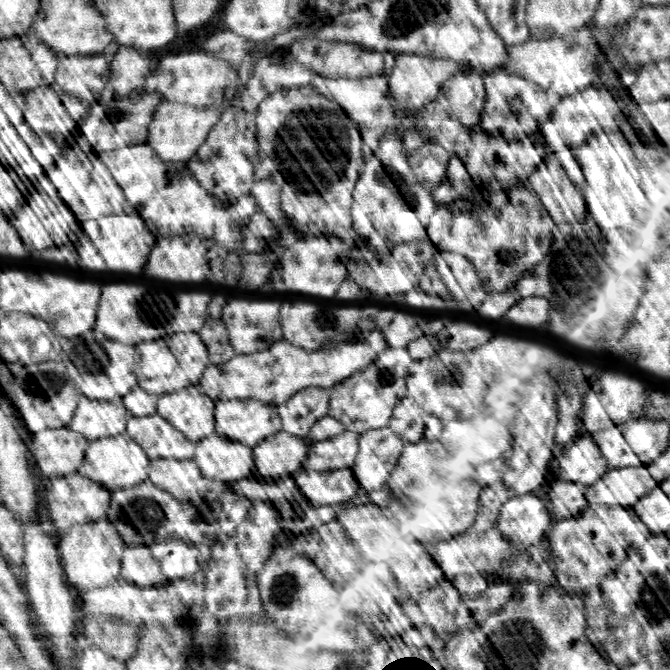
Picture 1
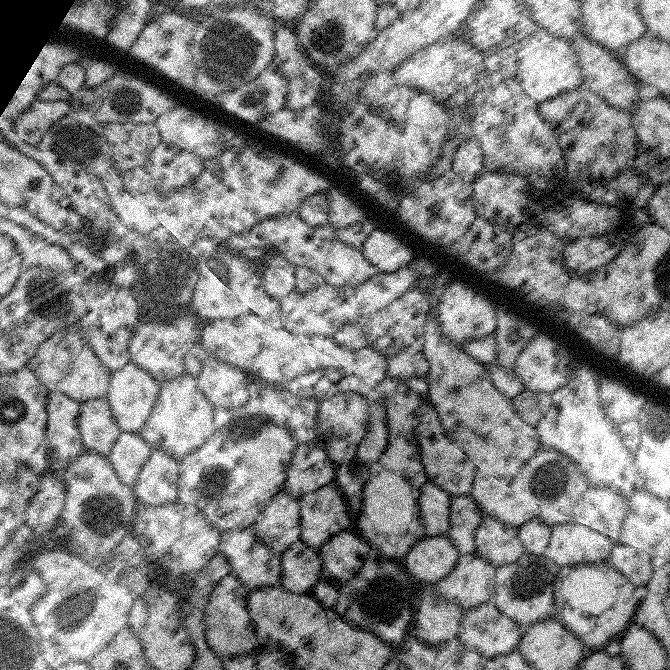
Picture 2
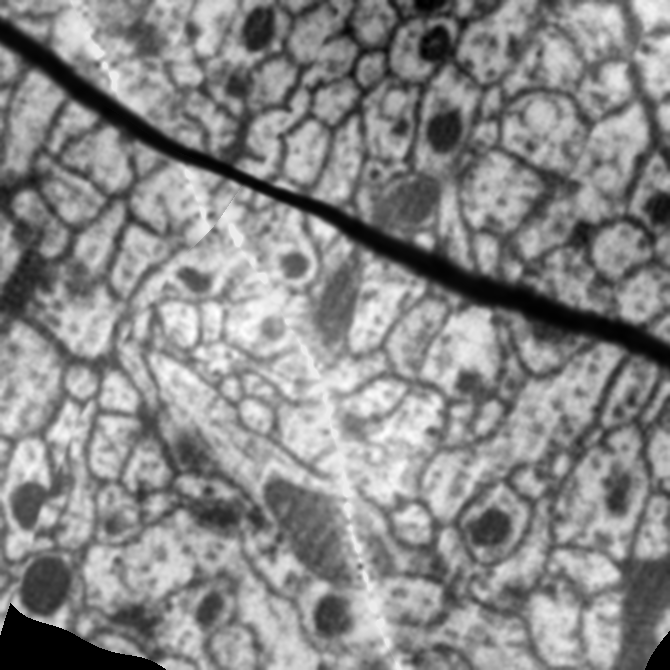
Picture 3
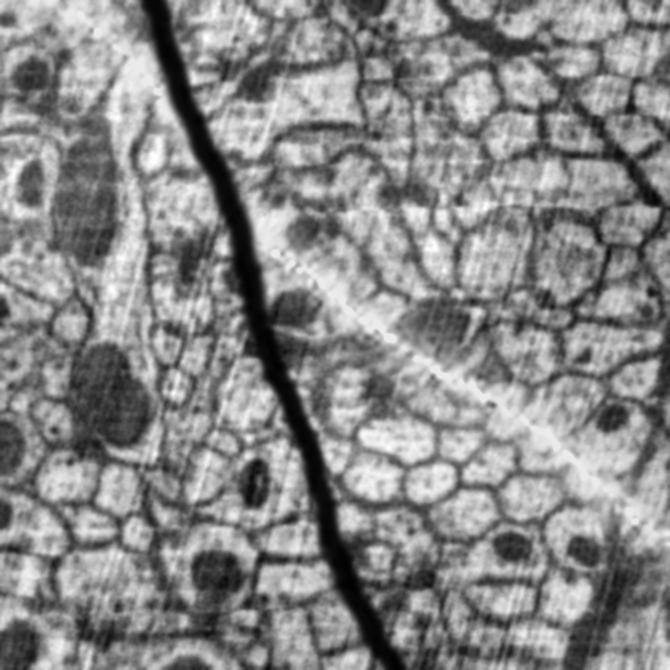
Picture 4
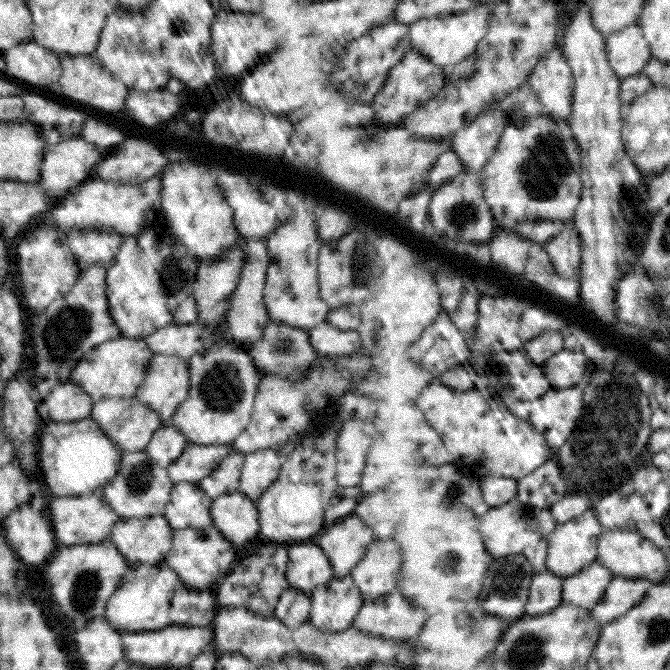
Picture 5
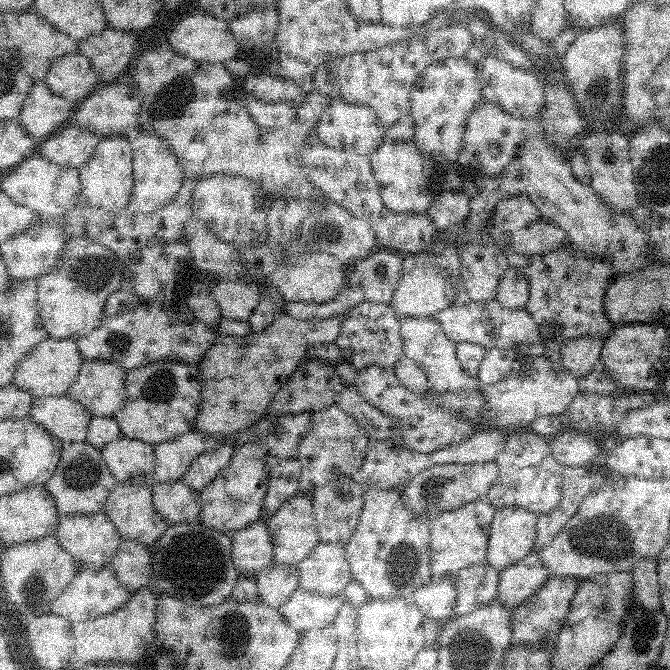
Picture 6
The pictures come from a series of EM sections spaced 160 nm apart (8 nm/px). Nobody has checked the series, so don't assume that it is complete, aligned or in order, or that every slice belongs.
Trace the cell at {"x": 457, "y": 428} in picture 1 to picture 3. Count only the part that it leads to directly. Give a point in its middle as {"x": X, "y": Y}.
{"x": 212, "y": 313}

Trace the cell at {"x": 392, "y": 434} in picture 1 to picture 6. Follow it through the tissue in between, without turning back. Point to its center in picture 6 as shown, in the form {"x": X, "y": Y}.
{"x": 327, "y": 571}

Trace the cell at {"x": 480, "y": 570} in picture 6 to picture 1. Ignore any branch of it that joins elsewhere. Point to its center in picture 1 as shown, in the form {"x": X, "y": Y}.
{"x": 568, "y": 499}

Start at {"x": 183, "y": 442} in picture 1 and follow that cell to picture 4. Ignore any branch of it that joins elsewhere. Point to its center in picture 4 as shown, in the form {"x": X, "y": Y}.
{"x": 496, "y": 462}

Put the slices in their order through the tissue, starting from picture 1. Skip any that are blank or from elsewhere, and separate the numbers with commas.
1, 3, 4, 5, 2, 6

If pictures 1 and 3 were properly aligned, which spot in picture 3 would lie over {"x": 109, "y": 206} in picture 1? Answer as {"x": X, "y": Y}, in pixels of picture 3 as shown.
{"x": 592, "y": 166}

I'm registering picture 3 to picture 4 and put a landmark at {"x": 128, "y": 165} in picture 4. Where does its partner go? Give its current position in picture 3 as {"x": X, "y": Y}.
{"x": 389, "y": 523}

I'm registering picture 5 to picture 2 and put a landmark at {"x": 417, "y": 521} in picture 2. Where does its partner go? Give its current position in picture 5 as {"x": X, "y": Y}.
{"x": 266, "y": 501}

